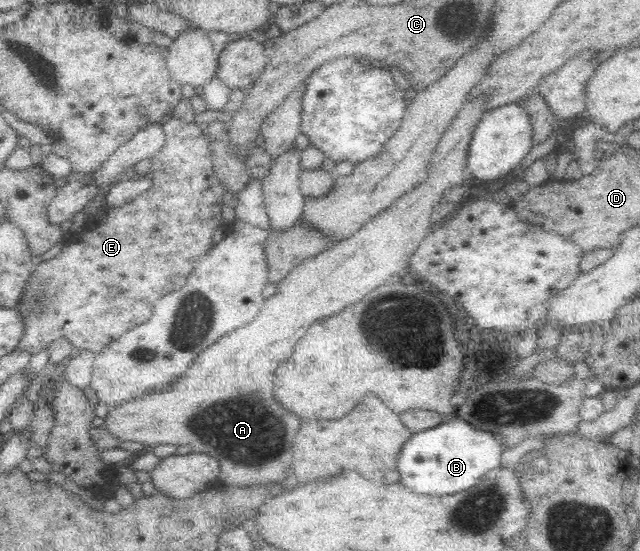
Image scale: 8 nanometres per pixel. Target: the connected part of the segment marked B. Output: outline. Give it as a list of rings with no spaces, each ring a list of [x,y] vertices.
[[[453,421],[453,423],[441,423],[423,433],[415,433],[401,449],[397,459],[397,471],[401,485],[409,487],[415,493],[423,495],[453,495],[453,493],[469,492],[475,488],[489,473],[491,469],[500,467],[500,458],[504,451],[503,440],[491,432],[481,432],[479,429],[465,423],[465,421]]]

